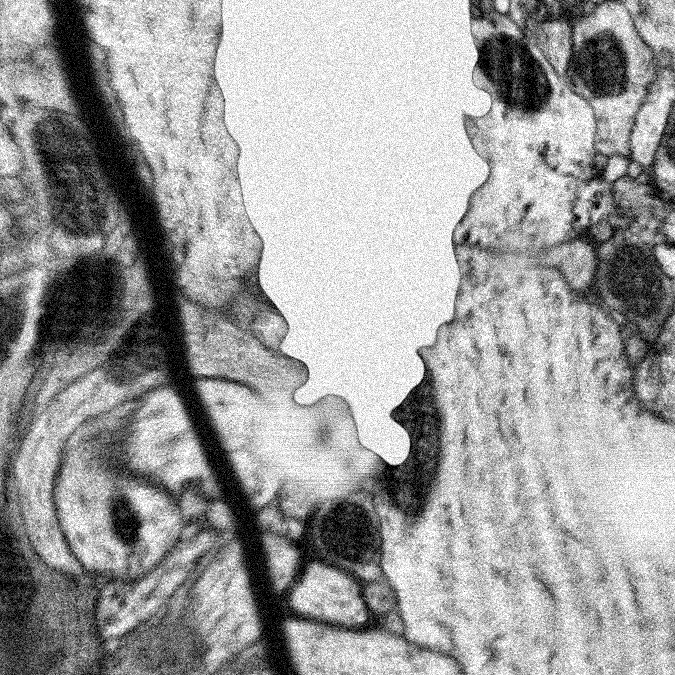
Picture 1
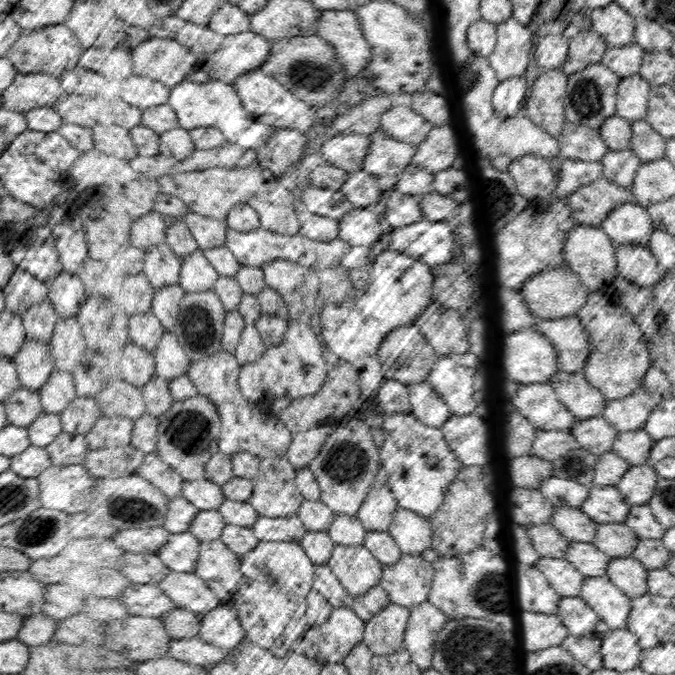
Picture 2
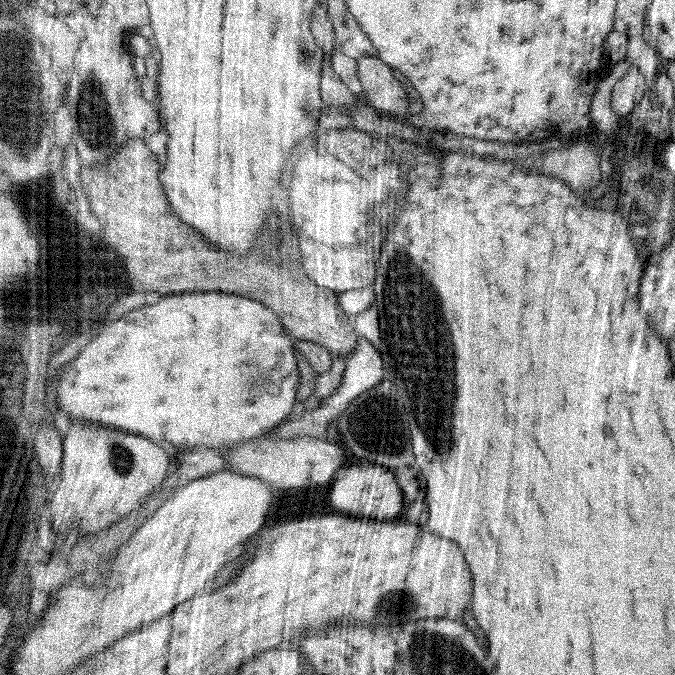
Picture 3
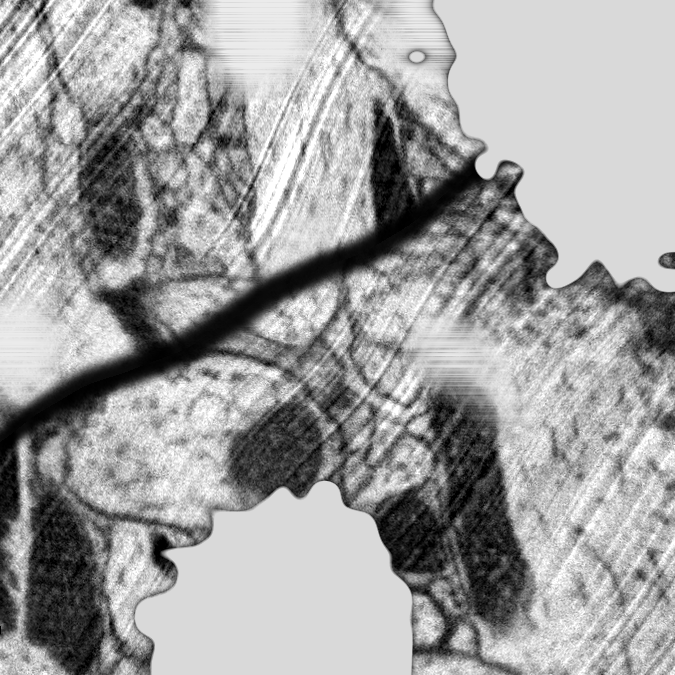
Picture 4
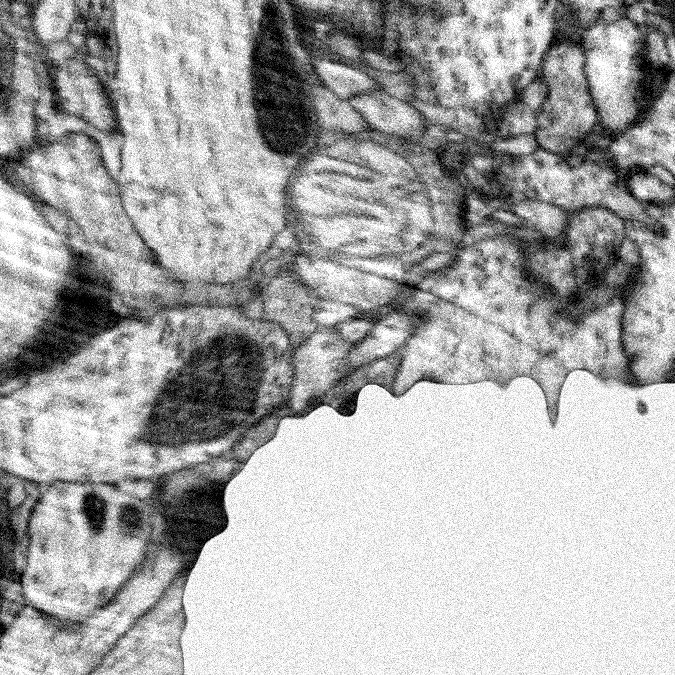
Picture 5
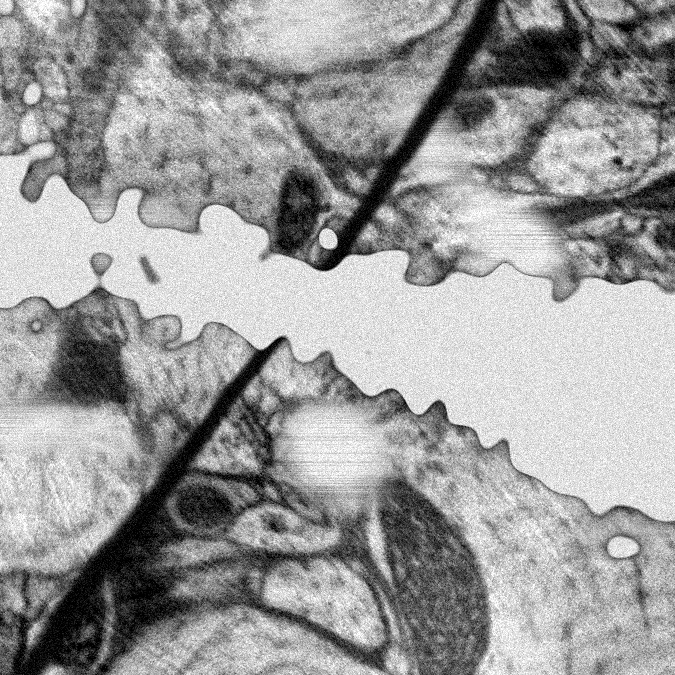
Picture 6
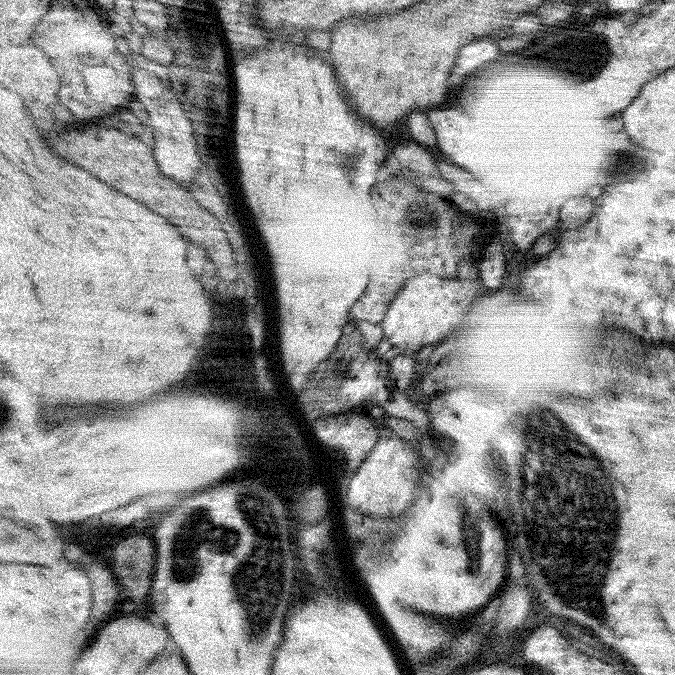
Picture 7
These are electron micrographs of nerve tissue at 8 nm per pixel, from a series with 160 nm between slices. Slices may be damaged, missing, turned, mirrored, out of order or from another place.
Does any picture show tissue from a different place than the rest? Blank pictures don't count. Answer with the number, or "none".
2

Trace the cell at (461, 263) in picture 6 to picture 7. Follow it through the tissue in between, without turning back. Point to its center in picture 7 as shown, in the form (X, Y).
(580, 208)

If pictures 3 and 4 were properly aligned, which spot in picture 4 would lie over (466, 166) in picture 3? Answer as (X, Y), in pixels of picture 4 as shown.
(534, 243)

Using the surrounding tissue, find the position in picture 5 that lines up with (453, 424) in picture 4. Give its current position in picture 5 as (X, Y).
(410, 314)

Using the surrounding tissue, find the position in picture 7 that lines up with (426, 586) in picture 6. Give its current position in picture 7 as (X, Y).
(538, 489)

